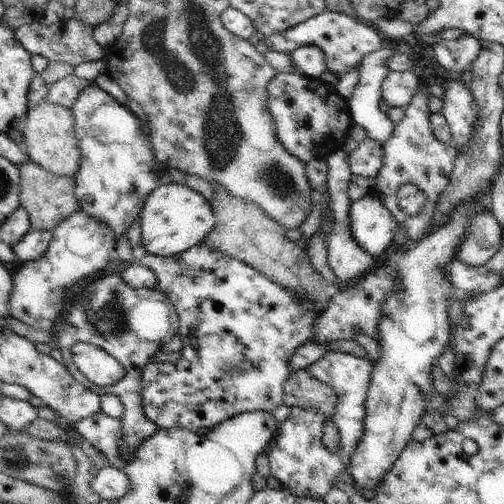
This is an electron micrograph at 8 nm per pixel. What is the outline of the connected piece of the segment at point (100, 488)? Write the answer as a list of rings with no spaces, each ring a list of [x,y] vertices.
[[[109,465],[100,469],[89,485],[102,499],[122,500],[130,490],[130,478],[122,474],[119,468]]]

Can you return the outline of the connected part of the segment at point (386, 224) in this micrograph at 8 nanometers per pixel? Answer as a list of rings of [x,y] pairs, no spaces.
[[[375,193],[350,206],[350,230],[354,240],[376,260],[380,261],[393,248],[398,227],[393,213]]]

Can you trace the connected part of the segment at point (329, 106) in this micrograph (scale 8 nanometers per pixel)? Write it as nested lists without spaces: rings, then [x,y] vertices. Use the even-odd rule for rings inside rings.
[[[277,72],[267,86],[267,106],[276,124],[276,138],[288,154],[300,162],[327,160],[329,154],[341,149],[352,128],[347,100],[340,97],[334,85],[320,78],[306,78],[296,73]]]

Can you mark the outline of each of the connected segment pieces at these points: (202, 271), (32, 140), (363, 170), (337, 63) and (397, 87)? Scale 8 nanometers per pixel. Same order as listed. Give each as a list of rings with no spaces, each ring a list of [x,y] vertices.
[[[203,242],[199,245],[189,248],[182,254],[176,256],[156,256],[148,253],[142,257],[138,262],[146,268],[150,268],[152,272],[156,273],[157,289],[171,300],[174,304],[174,308],[179,316],[179,329],[178,335],[182,338],[183,349],[181,350],[181,358],[172,364],[170,362],[164,362],[160,364],[154,364],[154,362],[147,362],[146,368],[144,368],[142,384],[143,384],[143,400],[142,410],[144,410],[144,416],[154,422],[159,429],[169,428],[186,428],[190,432],[207,431],[214,428],[217,424],[243,413],[244,411],[259,411],[262,412],[274,412],[279,406],[284,404],[284,384],[286,380],[292,376],[292,370],[290,370],[290,360],[292,356],[296,354],[296,350],[304,344],[310,344],[317,338],[316,332],[314,332],[314,324],[316,320],[320,318],[321,313],[316,312],[314,304],[312,302],[302,302],[300,300],[300,294],[294,294],[290,292],[288,288],[280,286],[278,282],[274,282],[271,278],[266,278],[264,274],[260,274],[256,268],[225,254],[214,252],[210,250]]]
[[[42,99],[38,106],[34,106],[32,110],[28,111],[28,116],[21,129],[29,160],[40,164],[42,168],[46,168],[58,176],[74,177],[80,170],[82,154],[80,144],[74,134],[72,109]]]
[[[370,137],[359,142],[359,145],[348,155],[348,164],[352,175],[369,179],[378,178],[383,167],[382,145],[381,142]]]
[[[324,10],[316,16],[309,18],[306,22],[301,22],[284,32],[270,34],[270,36],[260,36],[256,40],[263,40],[269,50],[292,54],[298,48],[303,46],[318,46],[322,50],[323,63],[326,64],[326,70],[332,72],[341,80],[352,70],[358,68],[361,60],[371,52],[377,51],[386,44],[385,39],[374,30],[367,22],[354,20],[345,14],[336,14],[330,10]]]
[[[412,71],[403,73],[390,72],[382,83],[381,99],[389,108],[396,106],[405,108],[407,104],[410,104],[420,83],[420,80]]]

